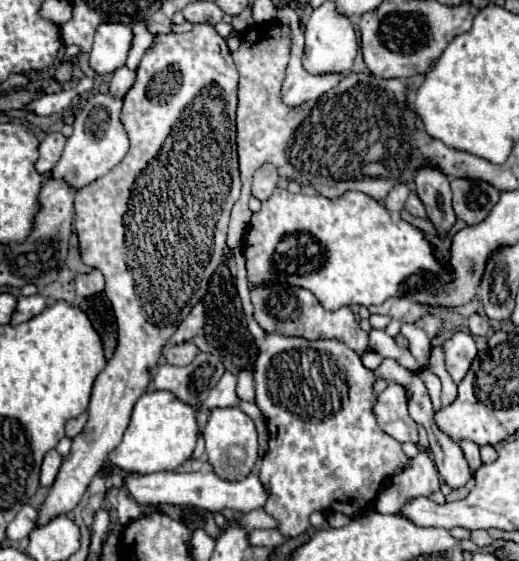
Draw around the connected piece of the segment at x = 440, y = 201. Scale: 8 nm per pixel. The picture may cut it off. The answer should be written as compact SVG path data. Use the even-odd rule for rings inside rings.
M424 166L422 170L416 170L414 182L418 196L426 206L428 218L434 222L440 234L446 234L456 220L448 176L442 174L442 170L438 170L436 166Z

